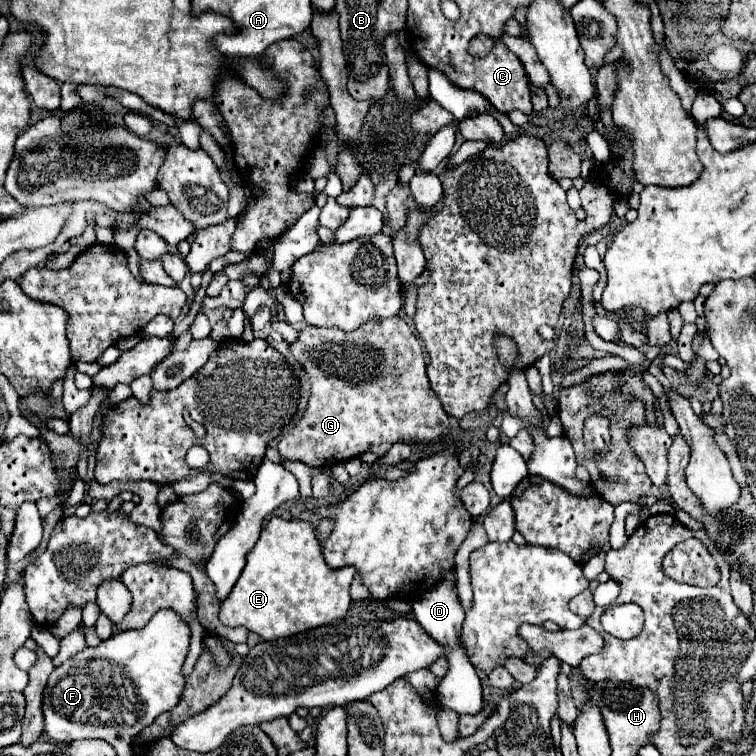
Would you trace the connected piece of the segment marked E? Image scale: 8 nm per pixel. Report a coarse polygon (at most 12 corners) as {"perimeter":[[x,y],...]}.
{"perimeter":[[272,517],[218,617],[264,641],[342,619],[354,567]]}

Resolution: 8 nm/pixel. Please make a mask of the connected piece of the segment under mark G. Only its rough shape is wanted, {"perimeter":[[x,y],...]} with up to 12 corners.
{"perimeter":[[402,317],[306,325],[308,373],[282,459],[326,469],[448,415]]}

